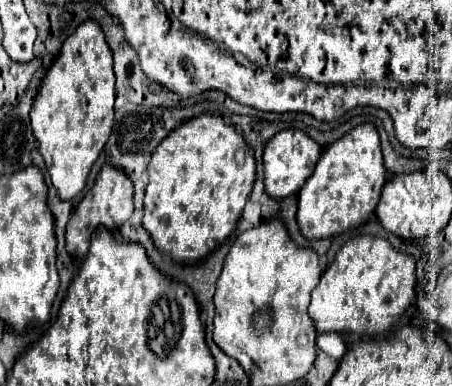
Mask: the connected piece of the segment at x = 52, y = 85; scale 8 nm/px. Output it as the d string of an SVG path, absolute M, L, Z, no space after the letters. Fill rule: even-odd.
M96 20L82 22L72 36L66 38L58 58L50 66L48 74L42 80L40 92L34 98L34 106L30 112L32 130L38 140L38 150L46 162L50 180L60 198L70 200L86 186L86 178L90 174L92 164L100 156L114 124L114 70L112 70L112 52L104 40L104 32Z

